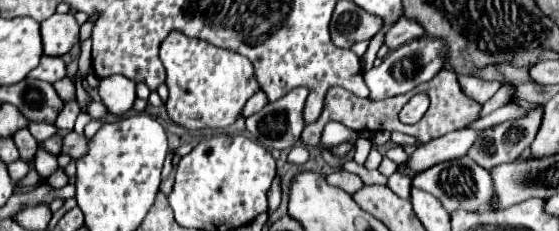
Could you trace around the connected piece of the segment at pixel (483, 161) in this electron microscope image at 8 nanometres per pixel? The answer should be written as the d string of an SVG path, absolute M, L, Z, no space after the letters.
M529 111L529 117L519 121L507 121L485 129L485 133L469 149L469 157L485 169L493 169L501 163L515 161L535 139L541 125L543 111Z

